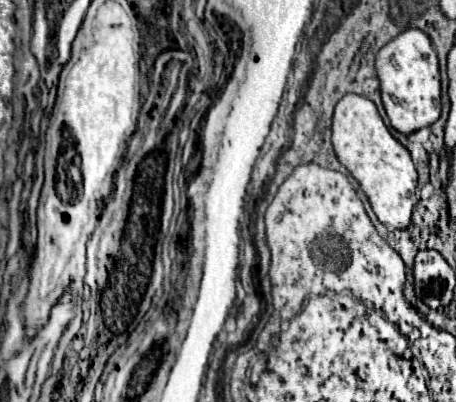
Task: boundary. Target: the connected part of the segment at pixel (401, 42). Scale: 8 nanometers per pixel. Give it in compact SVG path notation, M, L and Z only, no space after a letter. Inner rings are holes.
M406 29L384 45L376 55L376 71L380 79L380 95L390 125L410 135L430 127L440 117L440 71L438 57L430 45L430 37L420 29Z

